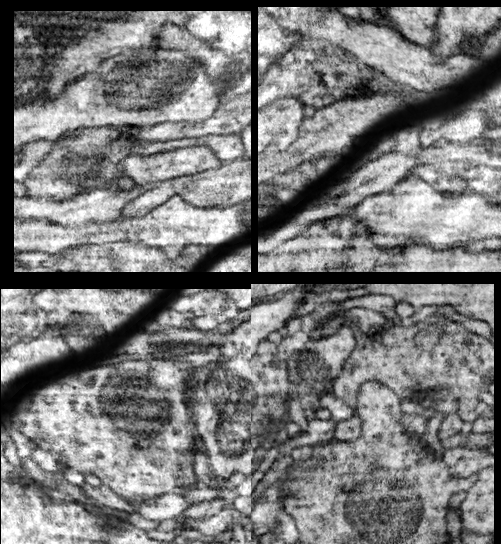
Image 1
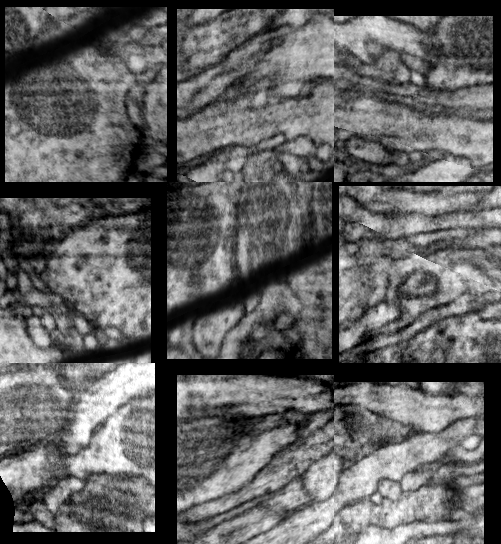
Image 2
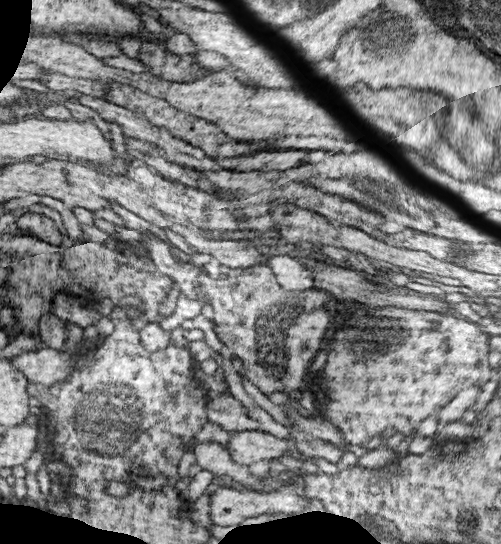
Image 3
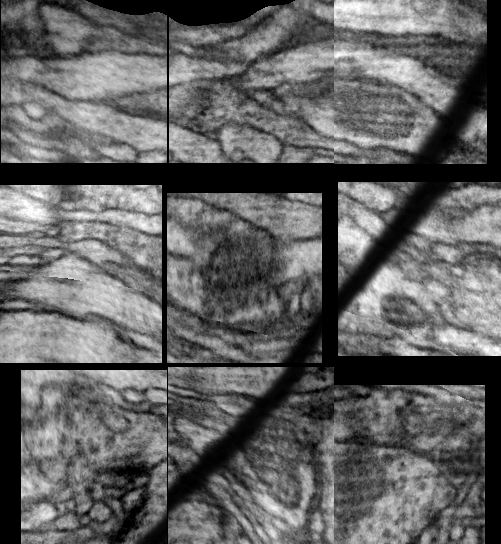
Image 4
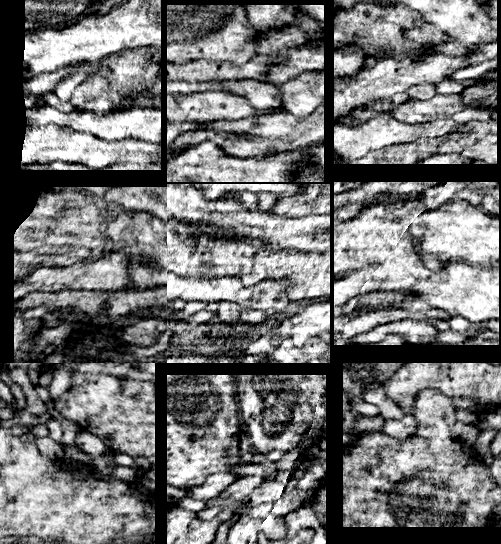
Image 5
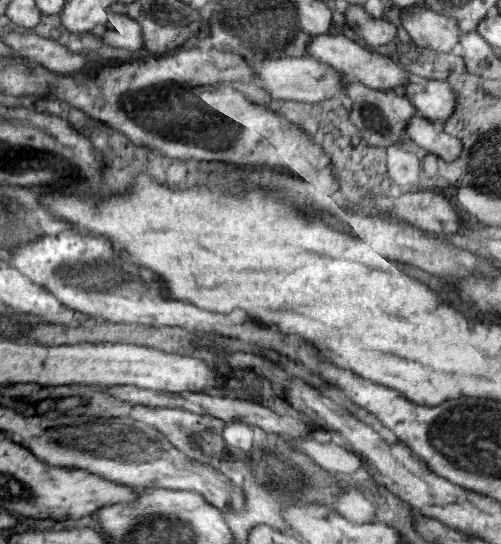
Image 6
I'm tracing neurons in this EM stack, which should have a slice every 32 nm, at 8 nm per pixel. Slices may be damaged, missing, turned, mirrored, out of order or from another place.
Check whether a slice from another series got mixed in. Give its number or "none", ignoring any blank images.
6

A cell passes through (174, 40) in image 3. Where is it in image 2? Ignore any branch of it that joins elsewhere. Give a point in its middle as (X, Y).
(390, 490)

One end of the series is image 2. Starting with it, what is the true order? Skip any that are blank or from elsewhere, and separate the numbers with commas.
2, 4, 1, 5, 3

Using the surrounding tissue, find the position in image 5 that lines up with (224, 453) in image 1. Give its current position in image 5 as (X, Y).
(265, 434)

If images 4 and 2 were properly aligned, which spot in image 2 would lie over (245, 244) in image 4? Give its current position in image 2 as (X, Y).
(467, 26)

